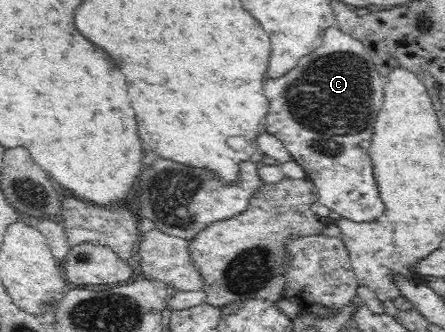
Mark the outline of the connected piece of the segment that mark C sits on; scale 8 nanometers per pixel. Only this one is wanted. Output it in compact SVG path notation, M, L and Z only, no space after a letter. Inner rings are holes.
M336 25L327 27L323 31L322 43L320 43L320 47L316 47L315 49L316 51L312 51L310 55L304 55L304 57L298 61L298 65L296 65L288 75L282 75L282 77L278 77L278 79L268 79L268 81L264 83L264 93L266 93L268 101L270 101L270 111L268 111L268 115L265 117L265 129L285 145L285 148L291 153L292 159L302 167L305 171L305 175L308 175L308 177L314 181L313 184L318 192L319 202L322 203L322 205L331 209L335 215L351 221L374 221L374 219L378 219L378 216L382 215L385 205L379 196L379 189L374 177L374 168L371 157L368 154L368 149L372 139L374 115L378 113L382 104L385 79L377 70L376 65L374 65L372 61L372 56L370 56L368 50L366 50L366 46L361 40L351 36L348 32L342 31L336 27ZM312 149L314 149L314 151L318 149L318 153L322 153L322 155L300 155L300 153L304 153L304 151L308 153L308 151L312 151Z

